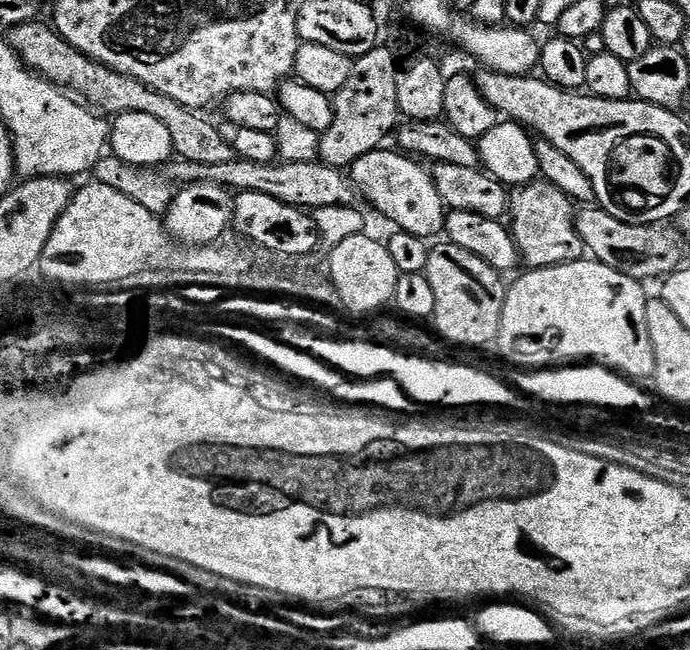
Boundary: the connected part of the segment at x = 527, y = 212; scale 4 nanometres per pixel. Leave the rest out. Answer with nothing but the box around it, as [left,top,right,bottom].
[510,179,585,269]

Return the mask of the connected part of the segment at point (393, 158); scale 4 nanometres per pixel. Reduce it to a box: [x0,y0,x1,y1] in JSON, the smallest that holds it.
[350,146,446,238]

